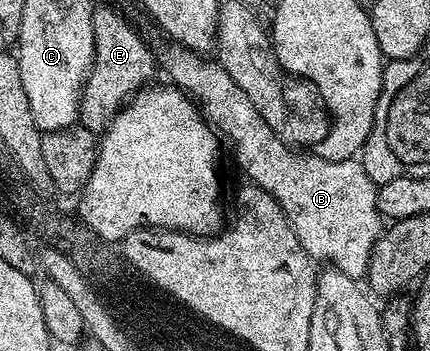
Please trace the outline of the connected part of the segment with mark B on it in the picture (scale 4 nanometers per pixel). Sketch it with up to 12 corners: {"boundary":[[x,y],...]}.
{"boundary":[[220,63],[159,64],[283,210],[303,250],[360,281],[383,231],[360,159],[285,144]]}

